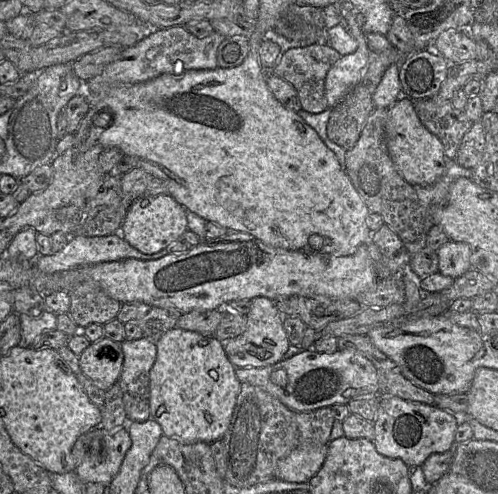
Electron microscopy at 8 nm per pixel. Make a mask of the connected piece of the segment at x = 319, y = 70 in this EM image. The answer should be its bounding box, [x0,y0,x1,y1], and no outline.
[268,42,341,114]

